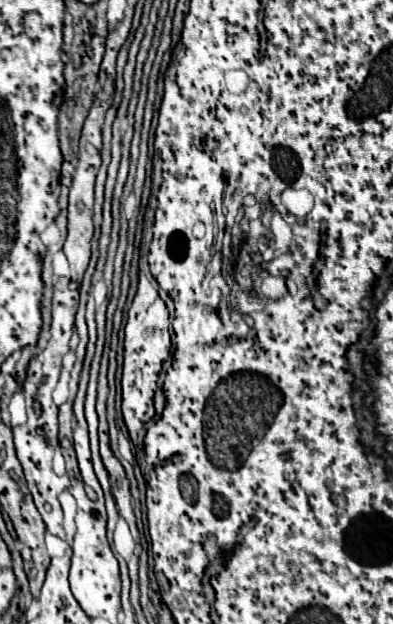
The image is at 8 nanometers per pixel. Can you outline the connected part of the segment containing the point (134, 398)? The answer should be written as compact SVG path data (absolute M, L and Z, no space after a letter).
M139 274L138 289L134 303L128 311L128 323L124 327L126 341L124 341L124 375L122 375L122 414L133 442L138 440L138 433L144 429L146 423L153 420L154 393L158 389L158 375L164 361L172 353L172 341L170 341L170 321L168 321L168 309L166 303L160 299L156 287L143 274Z

